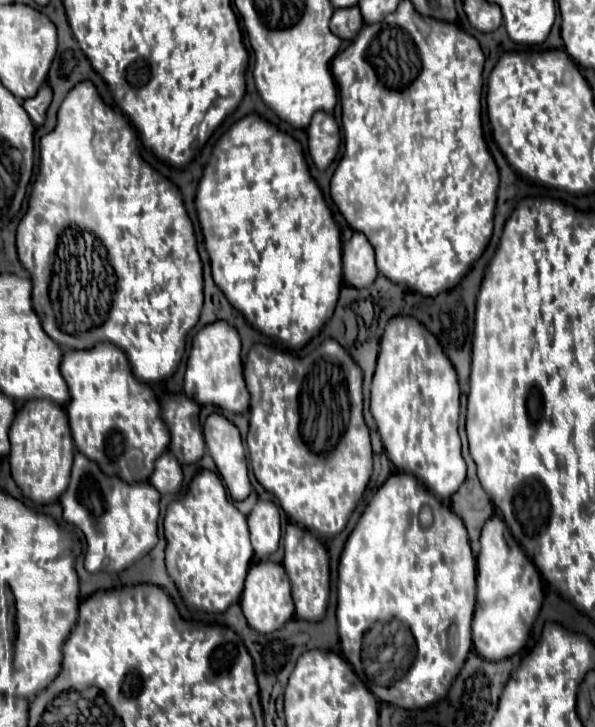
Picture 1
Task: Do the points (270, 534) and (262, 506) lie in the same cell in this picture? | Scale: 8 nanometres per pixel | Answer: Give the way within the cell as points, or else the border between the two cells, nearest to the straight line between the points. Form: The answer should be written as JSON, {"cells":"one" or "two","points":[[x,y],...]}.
{"cells":"one","points":[[270,519]]}

